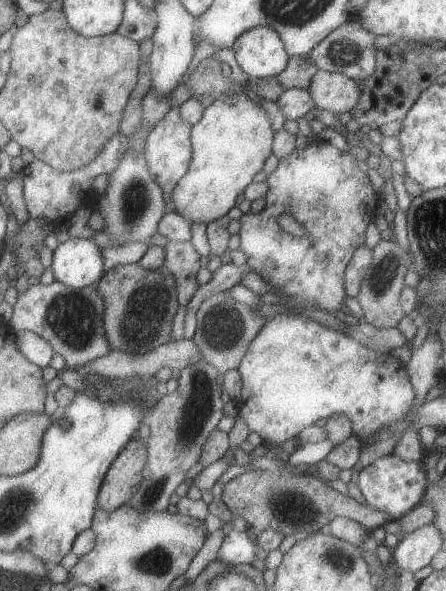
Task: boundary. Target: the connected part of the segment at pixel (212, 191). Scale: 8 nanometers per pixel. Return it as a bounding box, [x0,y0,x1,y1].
[172,87,275,224]

